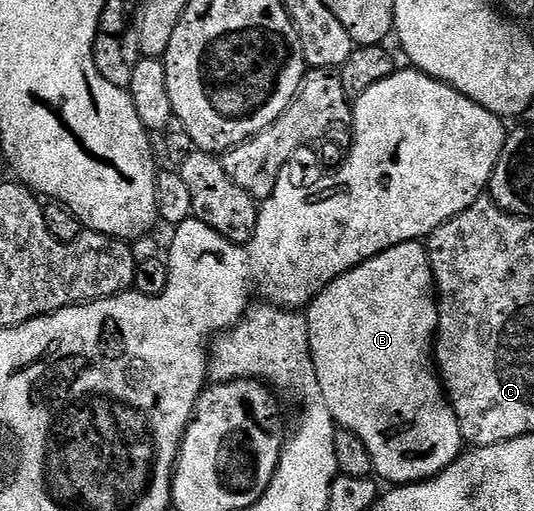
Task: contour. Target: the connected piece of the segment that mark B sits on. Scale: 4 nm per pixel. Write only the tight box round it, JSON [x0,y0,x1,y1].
[305,241,465,484]

